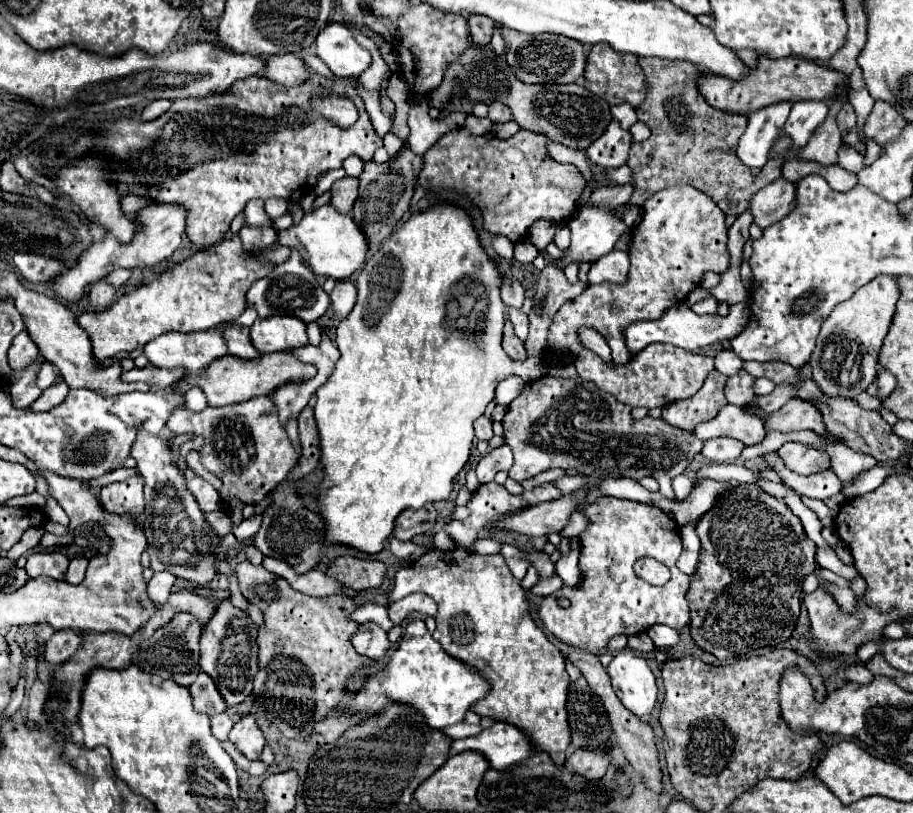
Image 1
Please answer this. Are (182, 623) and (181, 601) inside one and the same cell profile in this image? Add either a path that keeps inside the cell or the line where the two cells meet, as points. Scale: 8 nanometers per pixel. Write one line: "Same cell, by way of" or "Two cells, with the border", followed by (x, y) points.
Two cells, with the border (145, 640), (152, 637), (157, 628), (168, 623), (179, 612), (192, 613), (203, 626)

